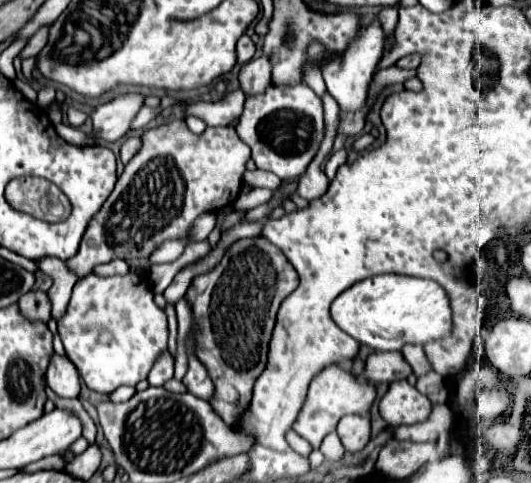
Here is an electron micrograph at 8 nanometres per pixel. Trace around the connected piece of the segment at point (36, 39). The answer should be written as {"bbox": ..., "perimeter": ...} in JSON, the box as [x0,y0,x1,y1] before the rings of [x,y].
{"bbox":[19,27,47,61],"perimeter":[[[41,27],[41,29],[27,41],[27,45],[21,49],[19,59],[25,61],[25,59],[29,59],[29,57],[35,57],[35,53],[39,53],[39,51],[43,49],[45,41],[47,41],[47,27]]]}

